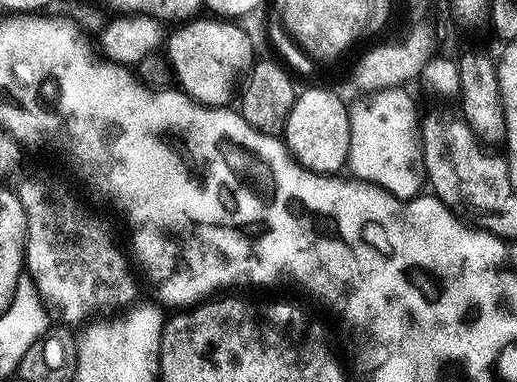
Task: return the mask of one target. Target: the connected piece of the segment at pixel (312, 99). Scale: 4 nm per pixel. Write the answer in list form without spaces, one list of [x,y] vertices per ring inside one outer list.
[[[326,87],[299,90],[288,113],[284,142],[294,160],[305,171],[315,171],[321,175],[339,174],[347,166],[350,144],[350,109],[347,102]]]

